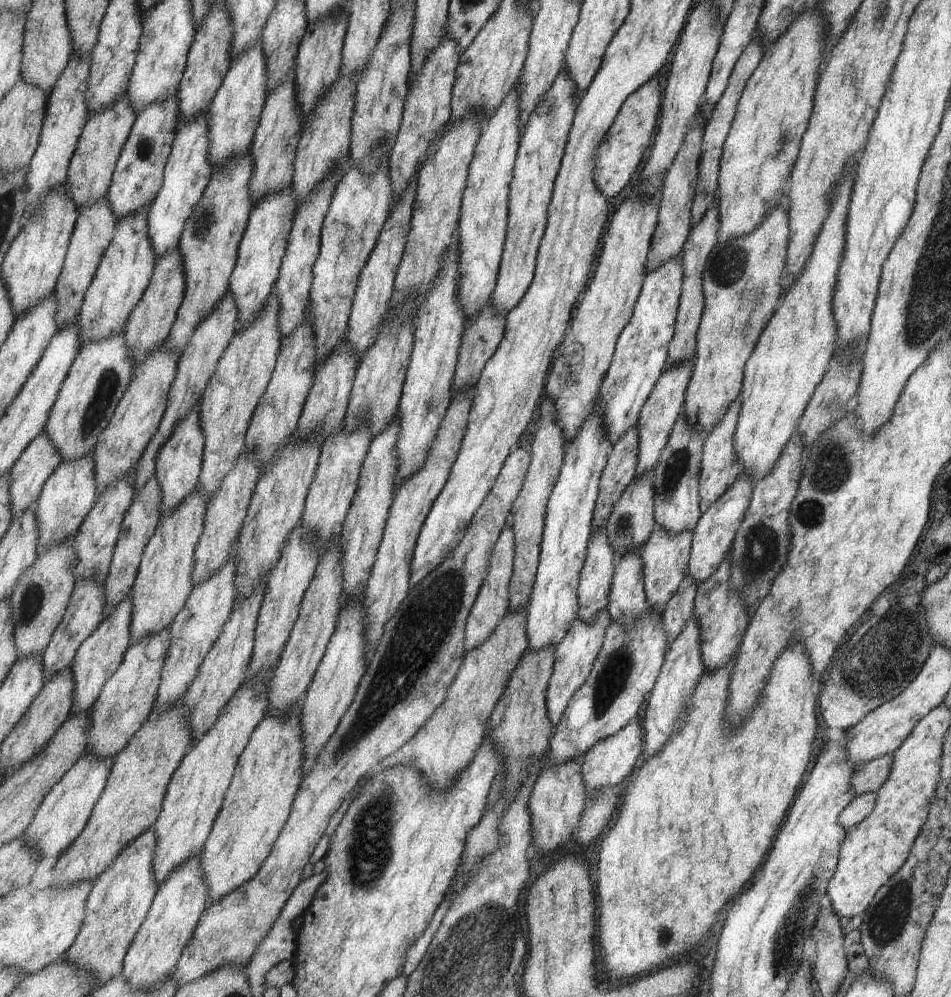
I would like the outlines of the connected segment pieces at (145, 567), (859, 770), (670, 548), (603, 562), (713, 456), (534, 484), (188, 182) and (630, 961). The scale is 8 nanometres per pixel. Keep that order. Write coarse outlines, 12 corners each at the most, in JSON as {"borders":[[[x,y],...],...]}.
{"borders":[[[207,498],[160,519],[131,592],[131,645],[188,603]],[[892,753],[855,766],[850,787],[875,793],[887,780]],[[656,525],[642,550],[648,603],[663,614],[689,574],[693,531]],[[609,529],[593,533],[580,578],[580,618],[608,608],[616,574]],[[740,399],[703,440],[700,512],[736,482],[732,447]],[[541,406],[532,464],[513,505],[509,613],[528,607],[567,440]],[[207,112],[177,133],[148,214],[158,263],[213,175]],[[809,660],[721,730],[729,668],[599,842],[613,980],[687,954],[811,758]]]}

